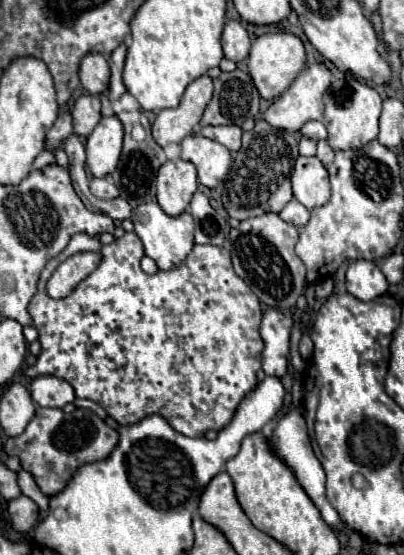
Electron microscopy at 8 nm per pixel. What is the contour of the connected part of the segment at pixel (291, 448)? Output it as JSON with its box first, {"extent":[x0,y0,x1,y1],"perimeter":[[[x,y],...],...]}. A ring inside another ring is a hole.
{"extent":[270,409,352,535],"perimeter":[[[292,409],[290,413],[286,413],[286,415],[278,421],[278,425],[276,425],[270,441],[272,441],[272,447],[274,447],[274,451],[278,453],[278,457],[294,471],[294,475],[296,475],[296,479],[300,481],[300,485],[304,487],[304,491],[310,495],[310,499],[314,501],[314,505],[320,509],[322,519],[324,519],[332,529],[336,529],[336,531],[340,531],[340,533],[344,533],[344,535],[350,535],[352,529],[344,527],[344,521],[340,519],[340,515],[336,515],[336,509],[334,509],[334,507],[328,503],[328,499],[326,499],[326,493],[324,493],[324,479],[326,479],[326,477],[324,477],[324,469],[322,469],[320,461],[316,459],[316,455],[314,455],[314,451],[312,451],[312,445],[310,445],[308,433],[306,433],[306,423],[304,423],[302,413],[300,413],[298,409]]]}

